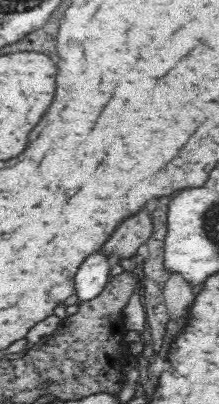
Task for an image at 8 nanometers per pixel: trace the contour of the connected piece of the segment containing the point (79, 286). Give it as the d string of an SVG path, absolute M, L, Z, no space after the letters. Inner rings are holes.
M95 255L87 259L74 277L74 292L77 296L77 305L81 301L89 301L97 297L108 282L108 275L112 262L104 255Z

